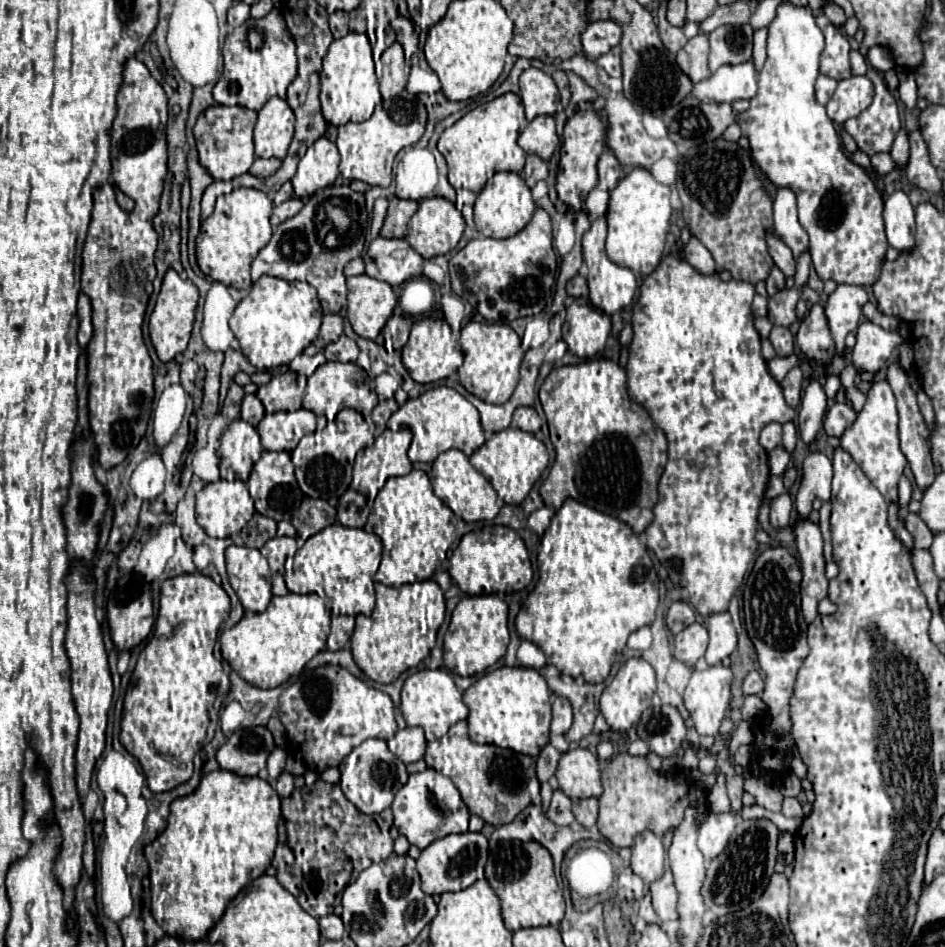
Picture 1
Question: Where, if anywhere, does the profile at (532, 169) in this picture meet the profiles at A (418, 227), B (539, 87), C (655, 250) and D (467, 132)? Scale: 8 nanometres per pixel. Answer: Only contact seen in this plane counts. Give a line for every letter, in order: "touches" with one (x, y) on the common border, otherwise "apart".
A: apart
B: apart
C: apart
D: touches (524, 163)

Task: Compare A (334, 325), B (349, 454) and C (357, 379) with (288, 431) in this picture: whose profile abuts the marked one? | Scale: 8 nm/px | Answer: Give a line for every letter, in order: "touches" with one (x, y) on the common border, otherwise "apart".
A: apart
B: touches (305, 435)
C: touches (312, 412)

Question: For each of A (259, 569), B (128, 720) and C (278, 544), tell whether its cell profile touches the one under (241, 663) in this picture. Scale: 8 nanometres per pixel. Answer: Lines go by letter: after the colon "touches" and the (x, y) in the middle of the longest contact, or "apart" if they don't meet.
A: touches (260, 611)
B: touches (218, 636)
C: touches (280, 595)

